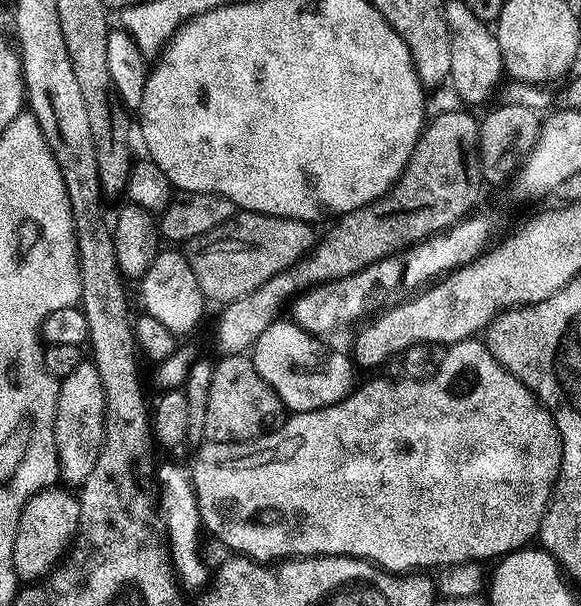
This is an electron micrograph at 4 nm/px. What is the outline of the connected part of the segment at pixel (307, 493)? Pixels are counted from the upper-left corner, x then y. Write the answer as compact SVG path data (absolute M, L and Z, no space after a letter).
M478 337L466 338L446 347L441 368L437 368L437 372L425 380L402 376L396 378L375 378L364 386L356 385L337 404L313 412L291 414L287 423L284 421L276 425L270 432L250 442L204 441L195 454L195 463L190 463L189 469L206 533L224 542L236 555L260 564L275 564L294 558L341 556L362 558L378 569L393 574L427 572L430 566L442 568L462 562L482 563L483 558L499 560L515 550L524 549L530 543L527 541L538 535L539 525L555 488L555 479L559 476L563 445L550 412L539 403L529 388L525 388L525 384L521 384L521 380L517 380L517 376L509 373L491 355L486 341Z

